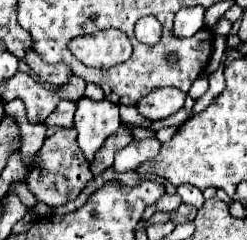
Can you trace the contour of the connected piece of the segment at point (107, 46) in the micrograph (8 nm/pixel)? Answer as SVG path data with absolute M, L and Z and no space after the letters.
M101 30L75 38L69 49L86 66L95 68L110 68L131 56L131 42L121 30Z

